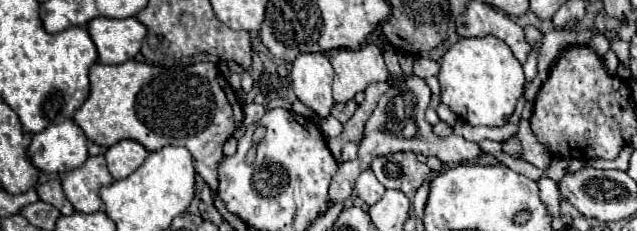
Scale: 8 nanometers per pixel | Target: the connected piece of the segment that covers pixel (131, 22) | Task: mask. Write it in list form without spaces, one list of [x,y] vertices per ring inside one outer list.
[[[97,17],[87,25],[87,31],[97,45],[99,61],[117,65],[133,59],[143,45],[147,27],[137,17],[109,19]]]

